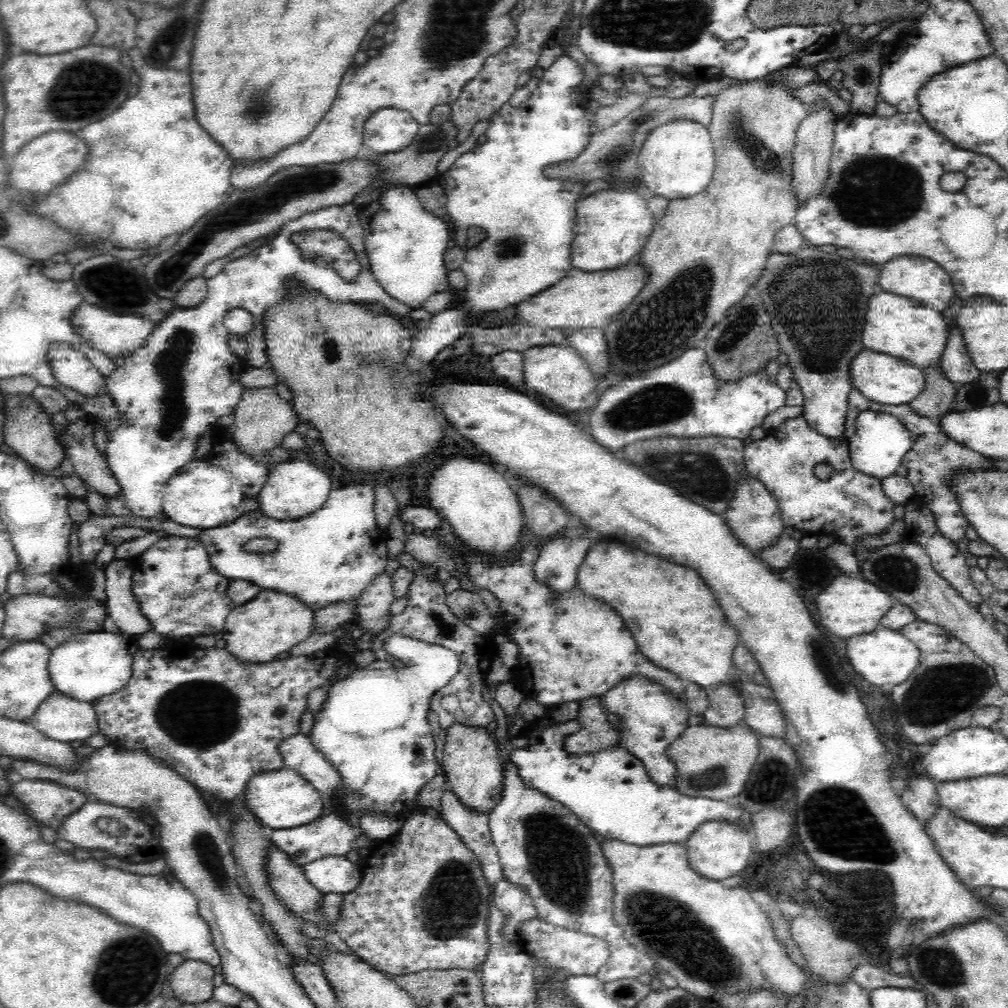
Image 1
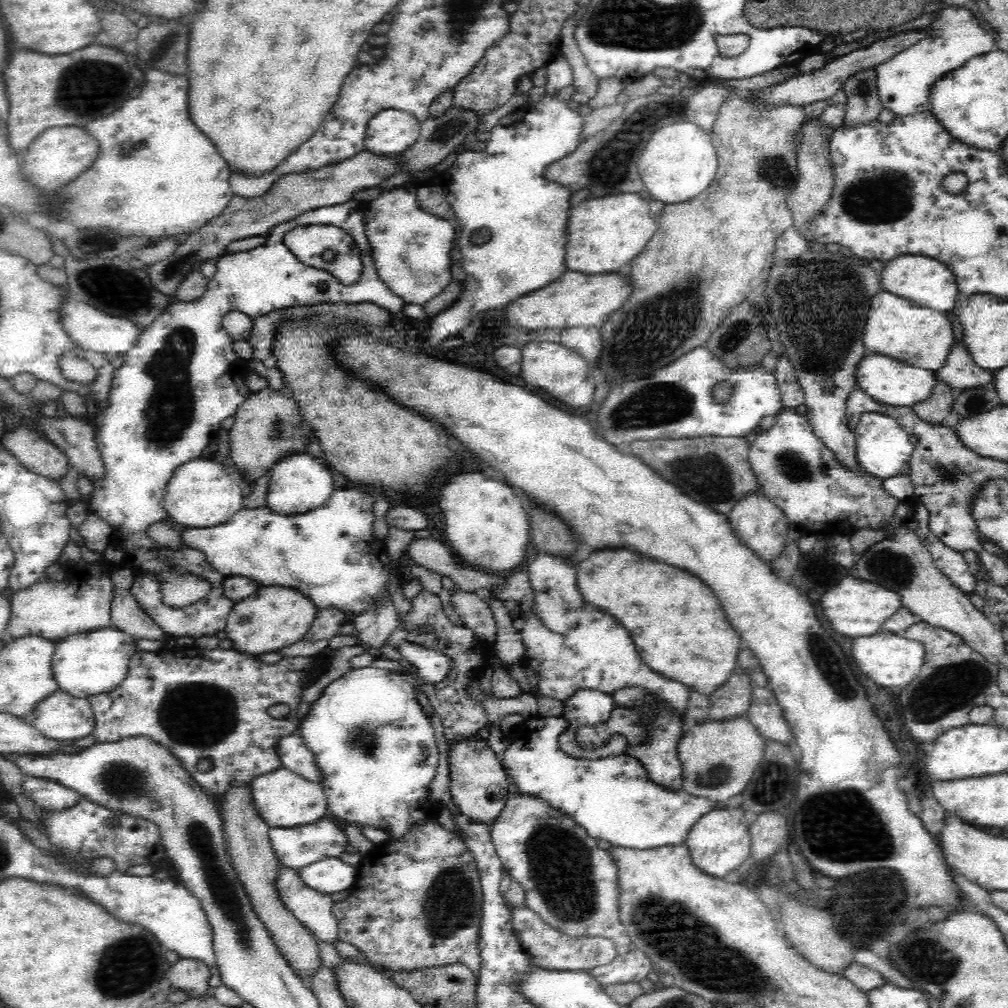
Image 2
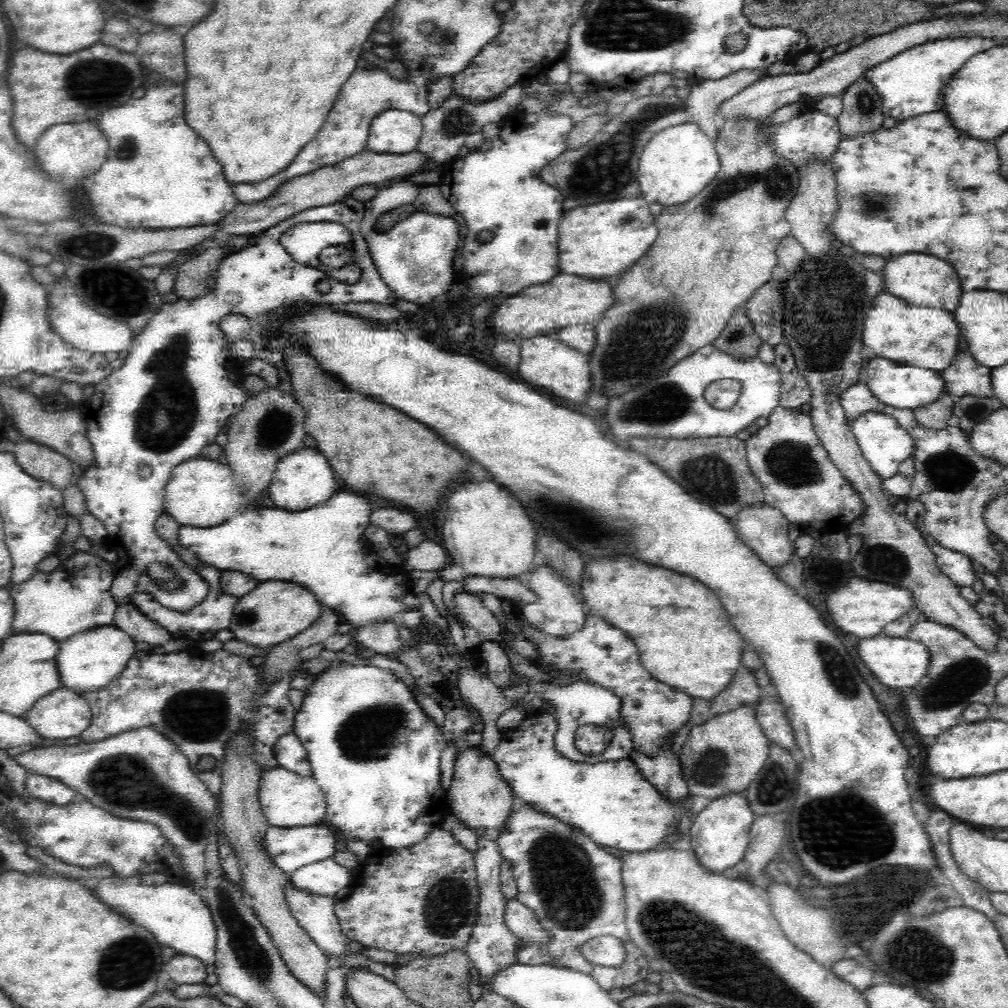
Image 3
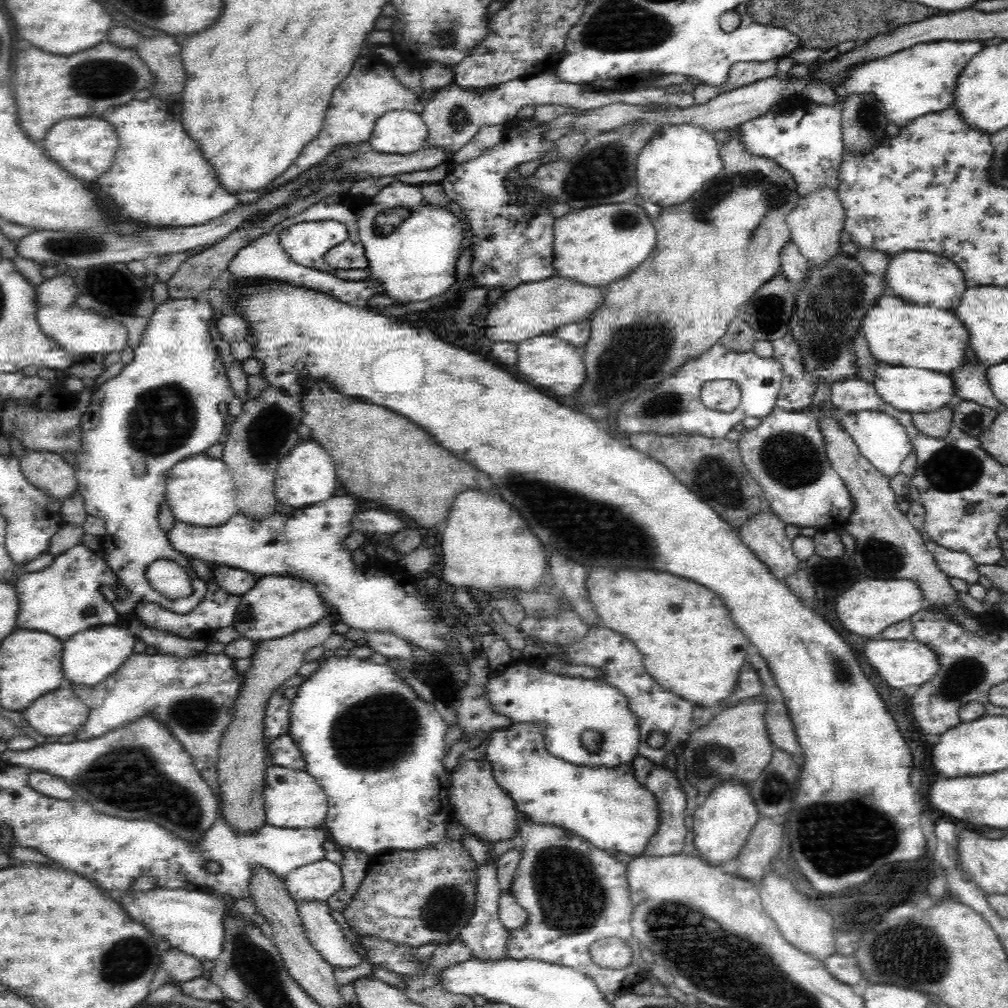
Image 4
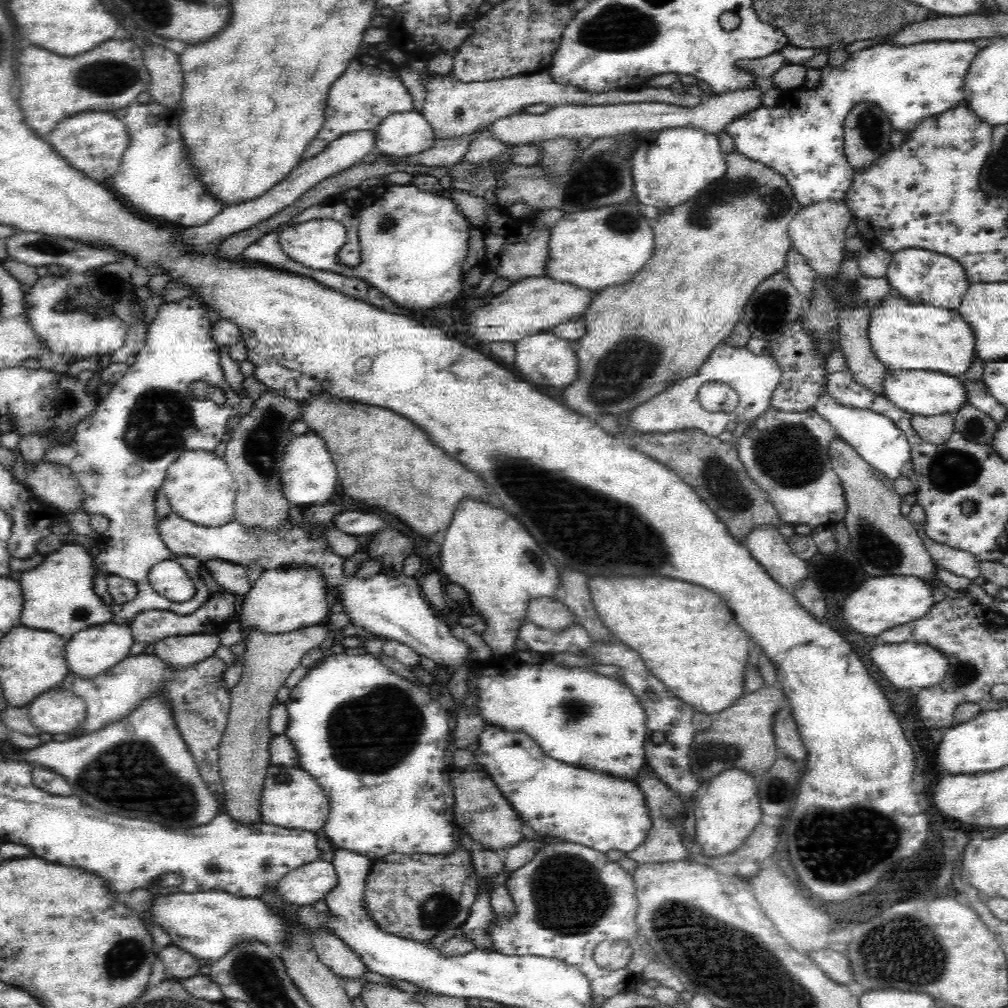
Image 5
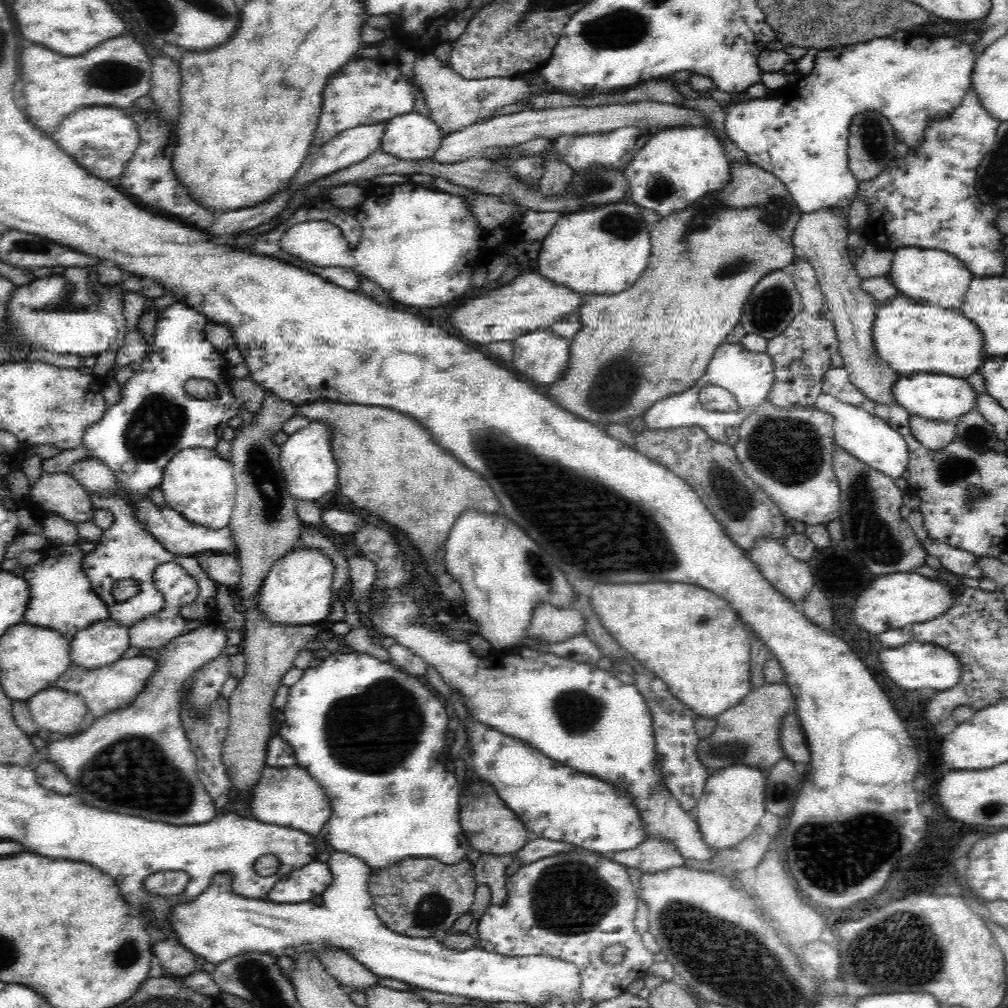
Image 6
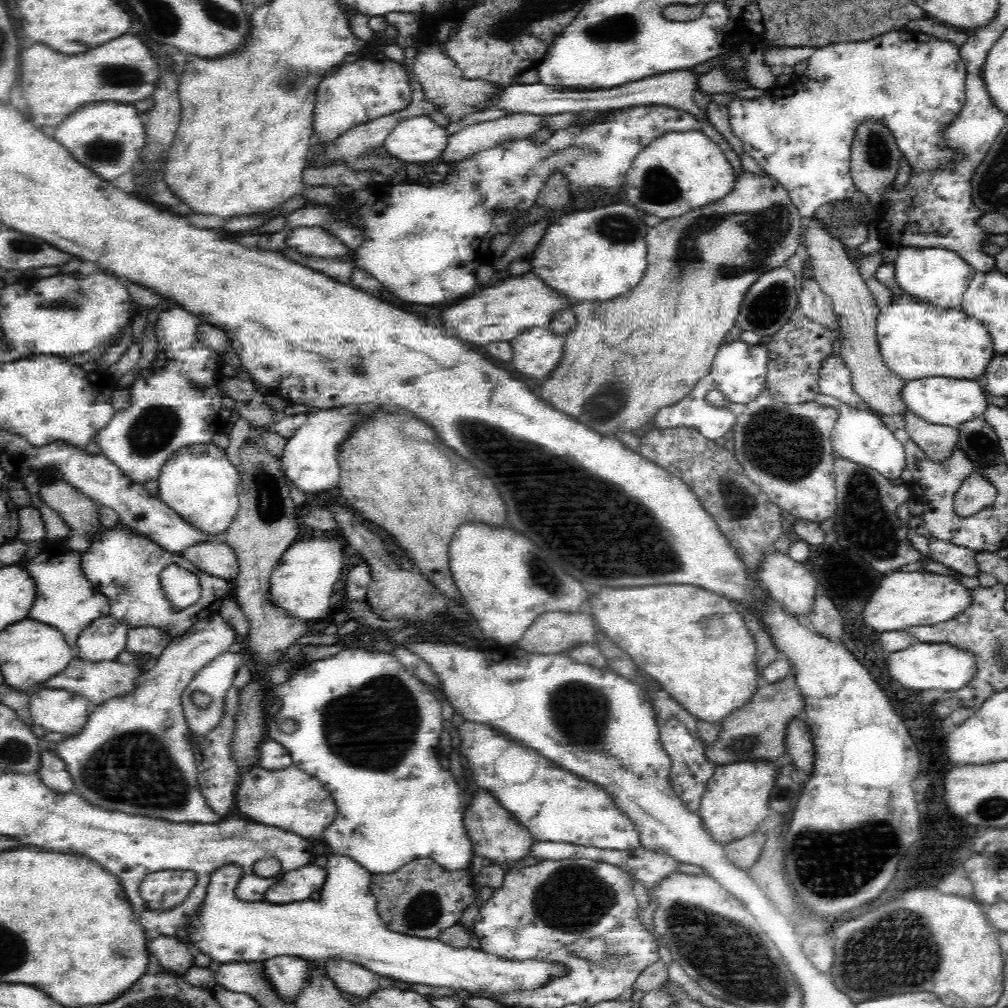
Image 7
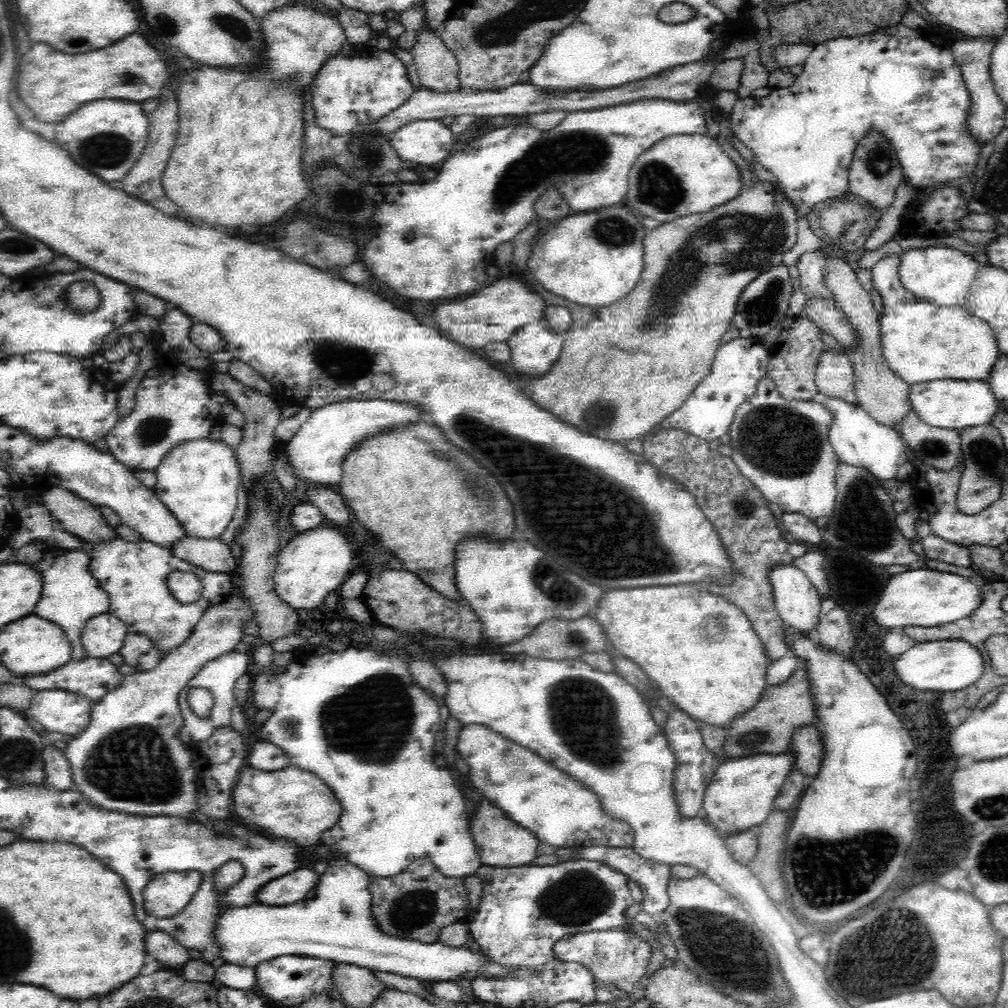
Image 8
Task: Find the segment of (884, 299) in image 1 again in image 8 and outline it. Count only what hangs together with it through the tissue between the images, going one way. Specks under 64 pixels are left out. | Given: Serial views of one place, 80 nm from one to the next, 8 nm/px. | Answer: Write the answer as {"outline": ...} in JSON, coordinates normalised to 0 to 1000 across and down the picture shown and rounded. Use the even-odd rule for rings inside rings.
{"outline":[[[902,296],[886,305],[878,305],[872,314],[872,328],[876,354],[886,370],[902,382],[925,376],[943,375],[951,378],[978,379],[984,363],[988,361],[991,347],[983,325],[957,306],[938,305]]]}

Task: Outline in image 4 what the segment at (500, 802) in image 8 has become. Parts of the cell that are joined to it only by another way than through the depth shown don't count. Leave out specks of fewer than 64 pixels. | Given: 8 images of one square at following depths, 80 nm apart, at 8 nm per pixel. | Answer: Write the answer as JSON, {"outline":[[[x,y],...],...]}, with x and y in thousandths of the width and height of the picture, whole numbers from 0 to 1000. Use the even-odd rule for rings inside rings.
{"outline":[[[540,715],[510,717],[504,724],[490,723],[484,730],[481,752],[488,757],[492,776],[510,793],[516,808],[530,814],[546,816],[571,825],[595,843],[610,842],[621,848],[640,848],[643,835],[653,825],[658,812],[651,789],[631,773],[627,758],[613,760],[577,760],[562,756],[544,745],[544,719]]]}

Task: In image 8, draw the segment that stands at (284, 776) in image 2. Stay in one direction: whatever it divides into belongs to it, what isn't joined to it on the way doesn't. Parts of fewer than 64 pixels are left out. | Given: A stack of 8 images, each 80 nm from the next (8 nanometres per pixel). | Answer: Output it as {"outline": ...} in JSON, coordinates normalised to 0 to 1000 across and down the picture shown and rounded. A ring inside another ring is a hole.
{"outline":[[[292,760],[274,766],[262,766],[252,761],[240,764],[230,784],[230,795],[232,806],[242,817],[289,831],[302,841],[317,834],[319,825],[335,815],[338,802],[332,788],[317,776],[317,772]]]}

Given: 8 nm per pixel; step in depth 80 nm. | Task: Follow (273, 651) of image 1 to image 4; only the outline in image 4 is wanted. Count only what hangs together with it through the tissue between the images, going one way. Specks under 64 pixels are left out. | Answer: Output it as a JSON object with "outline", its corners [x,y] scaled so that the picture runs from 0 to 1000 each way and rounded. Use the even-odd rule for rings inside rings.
{"outline":[[[263,572],[239,592],[231,615],[236,632],[254,638],[272,636],[303,625],[323,609],[323,603],[313,584],[306,577],[283,572]]]}

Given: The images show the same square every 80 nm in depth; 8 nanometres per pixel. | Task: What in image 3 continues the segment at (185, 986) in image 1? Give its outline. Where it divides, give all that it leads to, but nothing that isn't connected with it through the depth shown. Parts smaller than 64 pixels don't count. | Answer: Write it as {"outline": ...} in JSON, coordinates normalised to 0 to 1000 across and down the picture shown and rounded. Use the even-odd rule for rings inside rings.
{"outline":[[[175,946],[162,958],[175,977],[203,976],[204,957],[196,950]]]}

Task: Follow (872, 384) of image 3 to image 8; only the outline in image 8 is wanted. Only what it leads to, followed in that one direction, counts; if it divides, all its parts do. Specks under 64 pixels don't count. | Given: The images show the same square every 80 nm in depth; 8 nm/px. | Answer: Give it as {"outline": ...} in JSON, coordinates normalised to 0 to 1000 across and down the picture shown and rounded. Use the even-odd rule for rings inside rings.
{"outline":[[[925,376],[902,382],[901,395],[907,408],[923,423],[938,426],[952,426],[983,419],[984,412],[990,407],[990,398],[976,378],[948,376]]]}

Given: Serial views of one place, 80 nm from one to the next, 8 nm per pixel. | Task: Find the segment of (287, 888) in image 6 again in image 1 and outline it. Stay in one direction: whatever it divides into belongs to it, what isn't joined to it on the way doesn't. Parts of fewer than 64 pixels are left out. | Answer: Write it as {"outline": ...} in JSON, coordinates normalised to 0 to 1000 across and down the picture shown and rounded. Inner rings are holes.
{"outline":[[[323,849],[300,858],[302,867],[318,886],[343,887],[359,875],[358,854],[349,855],[343,849]]]}

